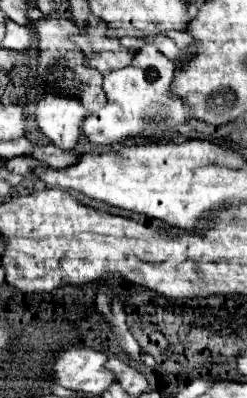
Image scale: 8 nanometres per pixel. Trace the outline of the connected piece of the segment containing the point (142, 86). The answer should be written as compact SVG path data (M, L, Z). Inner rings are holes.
M150 44L142 46L130 66L104 76L107 103L104 108L83 121L82 130L85 137L93 144L111 145L114 142L122 142L130 136L136 136L136 133L145 133L148 124L146 121L139 123L139 120L144 120L144 118L150 120L150 118L158 116L158 118L164 118L170 122L182 122L182 120L186 122L186 118L188 118L186 104L182 104L180 98L172 98L172 94L170 94L174 74L176 74L174 60L170 60L170 58L166 60L166 56ZM135 121L143 126L135 128Z

